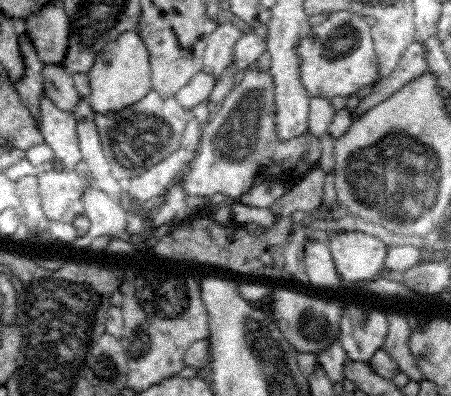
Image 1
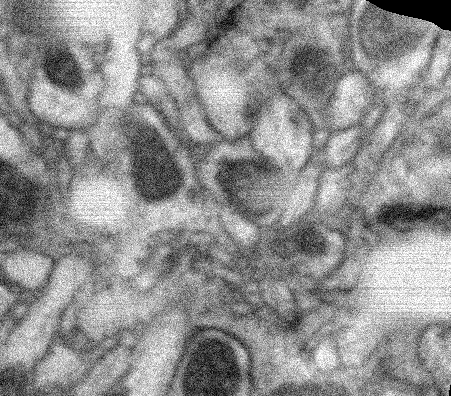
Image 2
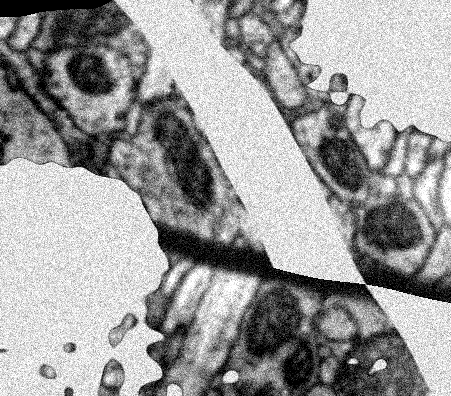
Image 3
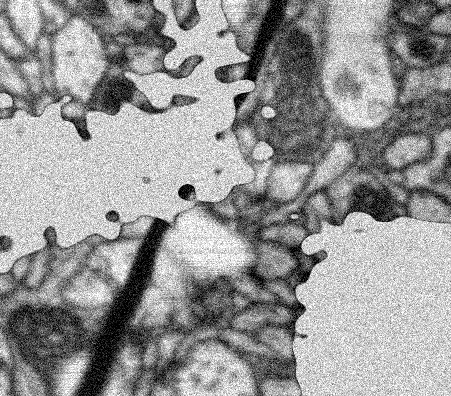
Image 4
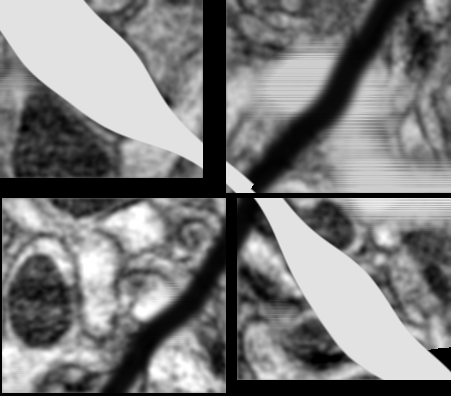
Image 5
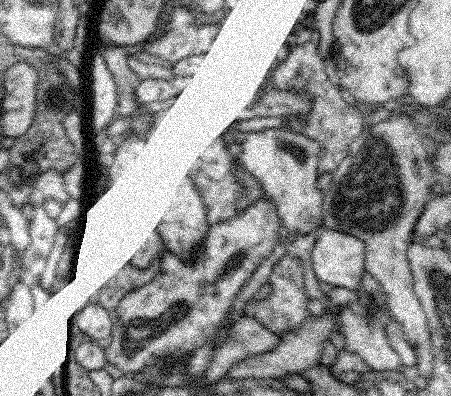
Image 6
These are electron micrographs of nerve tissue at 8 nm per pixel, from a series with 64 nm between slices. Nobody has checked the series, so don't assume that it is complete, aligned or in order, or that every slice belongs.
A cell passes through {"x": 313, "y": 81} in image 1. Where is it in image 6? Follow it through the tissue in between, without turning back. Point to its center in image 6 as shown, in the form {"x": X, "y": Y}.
{"x": 370, "y": 23}

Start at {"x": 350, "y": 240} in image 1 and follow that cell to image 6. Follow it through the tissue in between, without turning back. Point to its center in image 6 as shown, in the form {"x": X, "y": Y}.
{"x": 338, "y": 258}

